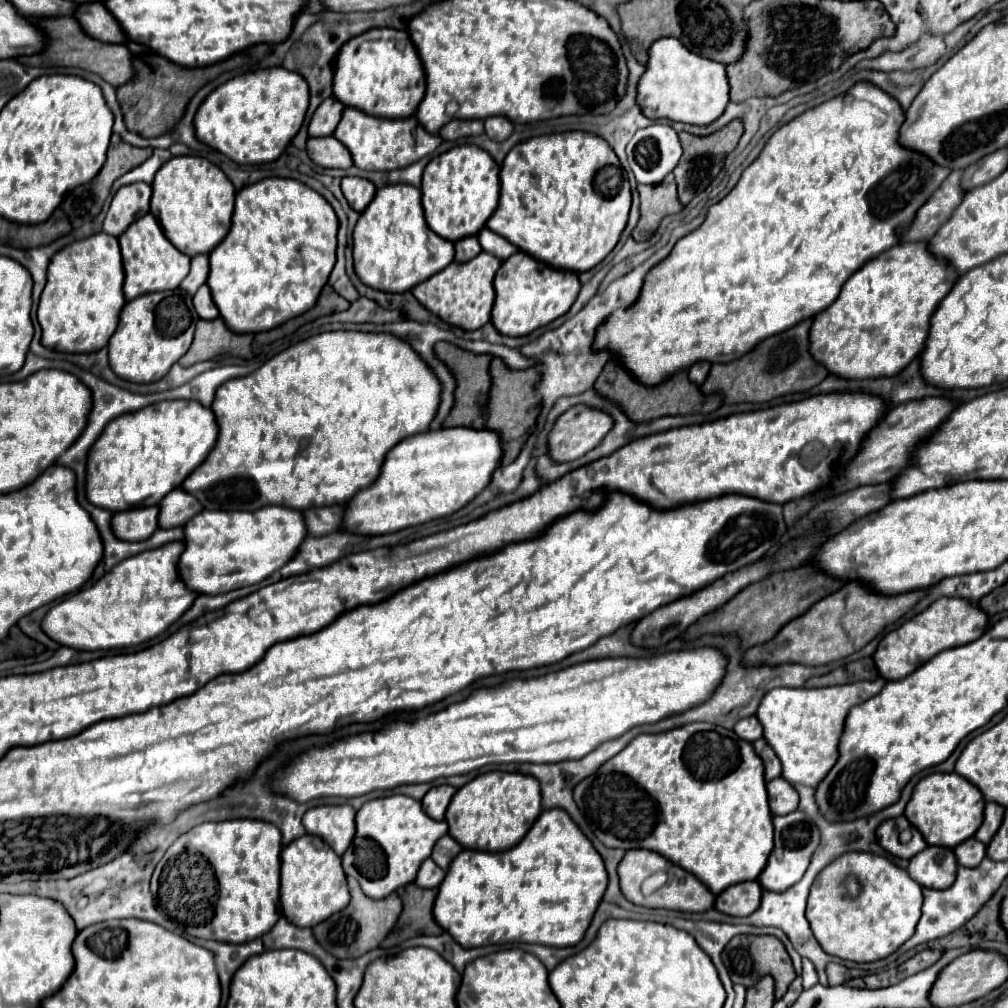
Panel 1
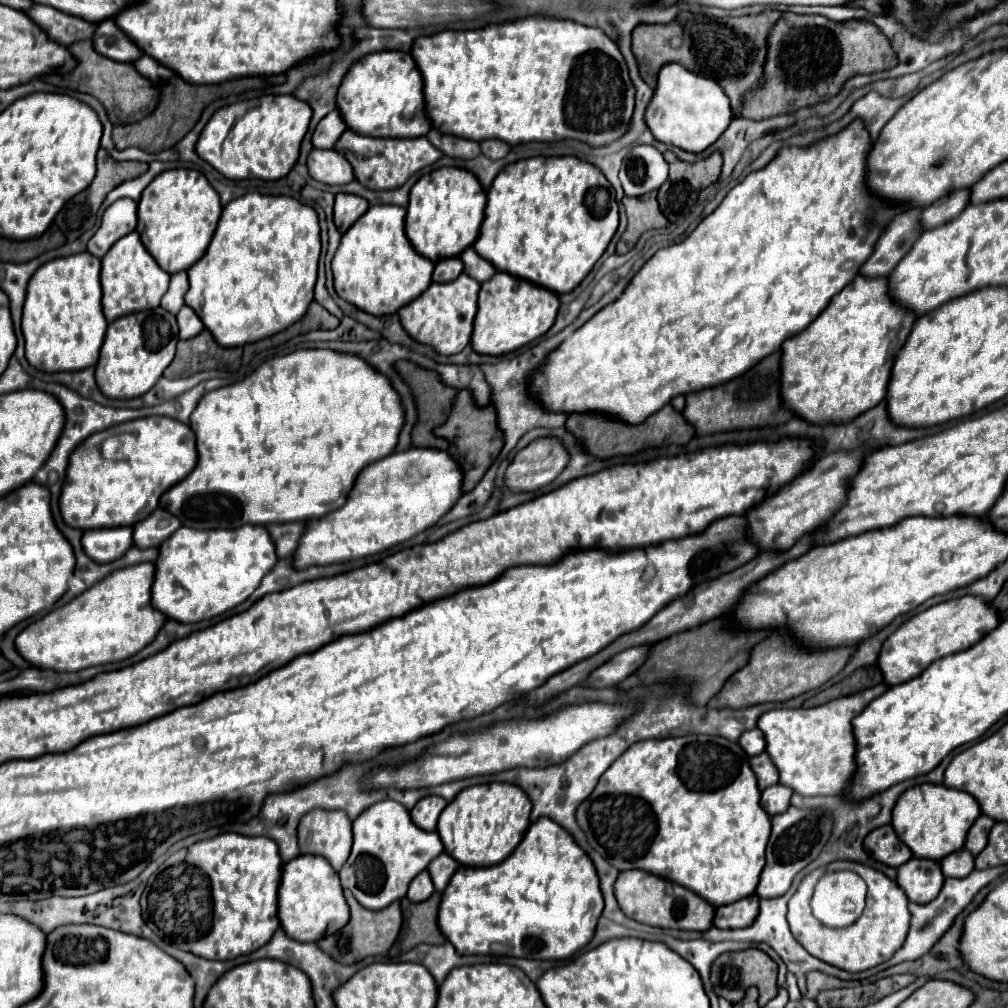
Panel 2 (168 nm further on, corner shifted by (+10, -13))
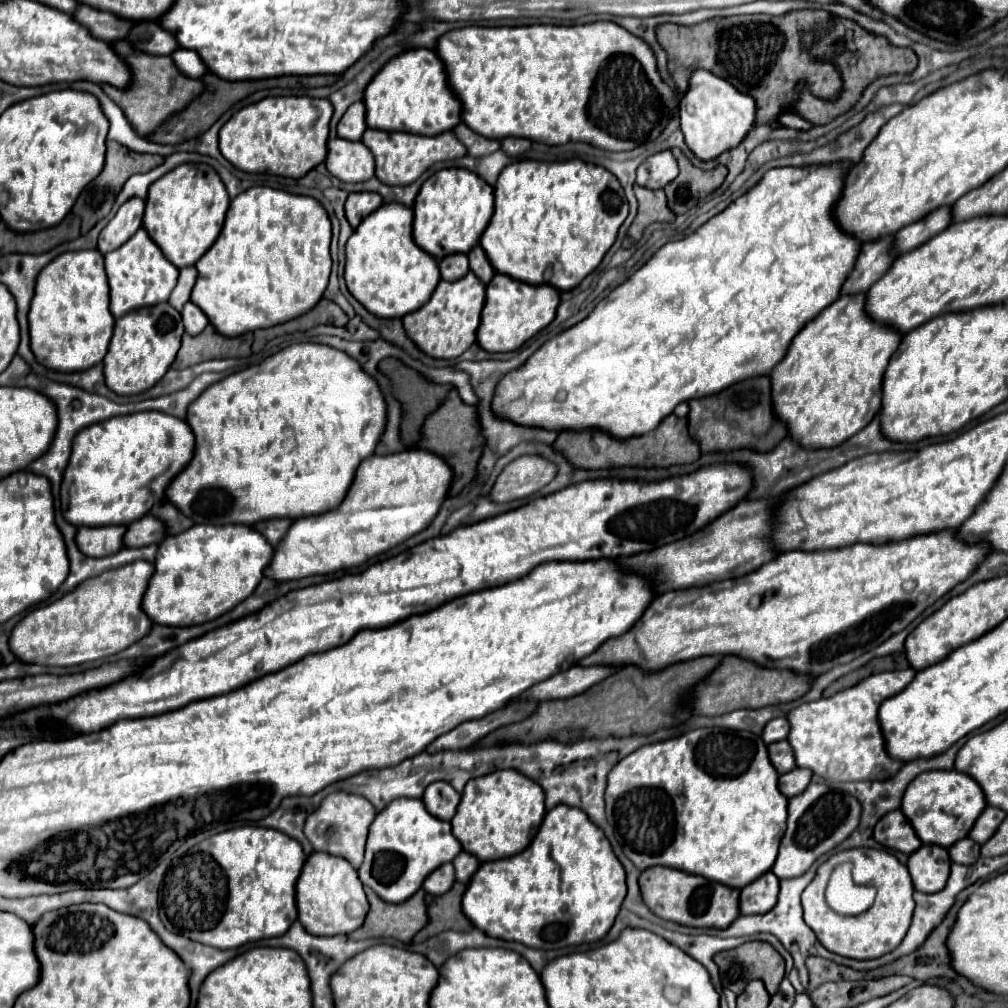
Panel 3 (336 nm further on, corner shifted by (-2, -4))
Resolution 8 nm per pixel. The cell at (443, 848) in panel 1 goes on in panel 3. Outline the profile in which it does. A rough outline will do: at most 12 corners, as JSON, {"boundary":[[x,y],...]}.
{"boundary":[[461,851],[453,859],[455,879],[469,883],[479,867],[475,855]]}

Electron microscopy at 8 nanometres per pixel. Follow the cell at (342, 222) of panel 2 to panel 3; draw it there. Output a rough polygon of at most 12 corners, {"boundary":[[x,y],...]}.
{"boundary":[[349,193],[347,221],[355,229],[383,203],[379,193]]}

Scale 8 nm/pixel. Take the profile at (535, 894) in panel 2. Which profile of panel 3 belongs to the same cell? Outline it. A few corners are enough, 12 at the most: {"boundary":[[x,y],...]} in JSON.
{"boundary":[[583,811],[481,863],[463,913],[533,949],[599,941],[625,871]]}

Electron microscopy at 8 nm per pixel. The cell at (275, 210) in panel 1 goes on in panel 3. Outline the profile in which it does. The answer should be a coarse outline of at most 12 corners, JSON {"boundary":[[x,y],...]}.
{"boundary":[[251,187],[197,261],[191,301],[227,337],[323,297],[331,219]]}

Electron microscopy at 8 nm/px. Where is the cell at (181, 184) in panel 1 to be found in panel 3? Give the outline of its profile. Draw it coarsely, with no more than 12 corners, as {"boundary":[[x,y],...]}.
{"boundary":[[187,163],[149,187],[143,227],[177,269],[223,229],[217,171]]}

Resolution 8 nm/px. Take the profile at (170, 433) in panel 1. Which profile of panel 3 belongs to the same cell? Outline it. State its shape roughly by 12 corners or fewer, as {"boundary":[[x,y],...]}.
{"boundary":[[141,411],[79,431],[61,485],[75,527],[129,525],[195,455]]}

